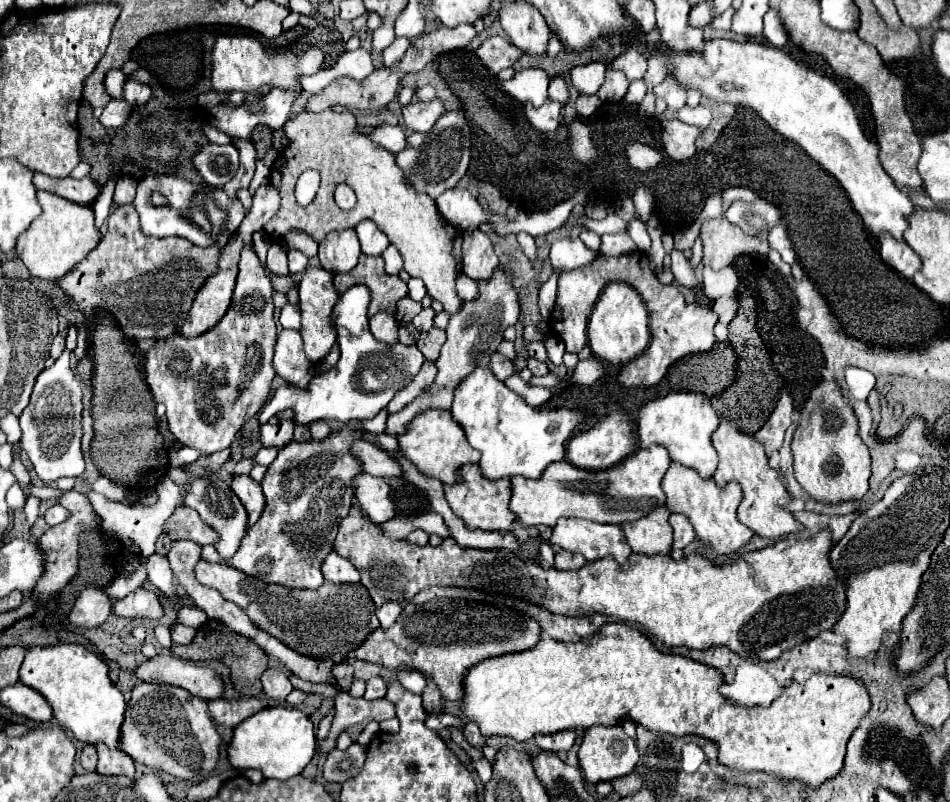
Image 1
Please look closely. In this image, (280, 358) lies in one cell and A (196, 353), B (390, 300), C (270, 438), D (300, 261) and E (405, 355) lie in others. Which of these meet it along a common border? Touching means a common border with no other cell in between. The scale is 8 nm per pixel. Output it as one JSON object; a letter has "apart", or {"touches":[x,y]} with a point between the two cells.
{"A":{"touches":[273,355]},"B":"apart","C":"apart","D":"apart","E":{"touches":[298,384]}}

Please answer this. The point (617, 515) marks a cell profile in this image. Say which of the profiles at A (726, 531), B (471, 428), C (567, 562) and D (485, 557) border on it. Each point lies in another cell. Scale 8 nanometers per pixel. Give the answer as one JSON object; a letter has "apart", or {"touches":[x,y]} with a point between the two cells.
{"A":{"touches":[660,483]},"B":{"touches":[542,473]},"C":"apart","D":"apart"}

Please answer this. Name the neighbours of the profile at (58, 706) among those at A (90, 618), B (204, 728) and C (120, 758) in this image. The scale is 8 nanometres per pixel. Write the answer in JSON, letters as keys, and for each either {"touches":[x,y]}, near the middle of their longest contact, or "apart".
{"A":"apart","B":{"touches":[121,724]},"C":{"touches":[106,744]}}

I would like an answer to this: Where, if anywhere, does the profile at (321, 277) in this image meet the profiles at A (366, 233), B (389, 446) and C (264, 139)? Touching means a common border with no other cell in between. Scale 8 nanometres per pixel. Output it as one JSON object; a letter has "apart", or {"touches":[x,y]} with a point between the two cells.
{"A":"apart","B":"apart","C":"apart"}

